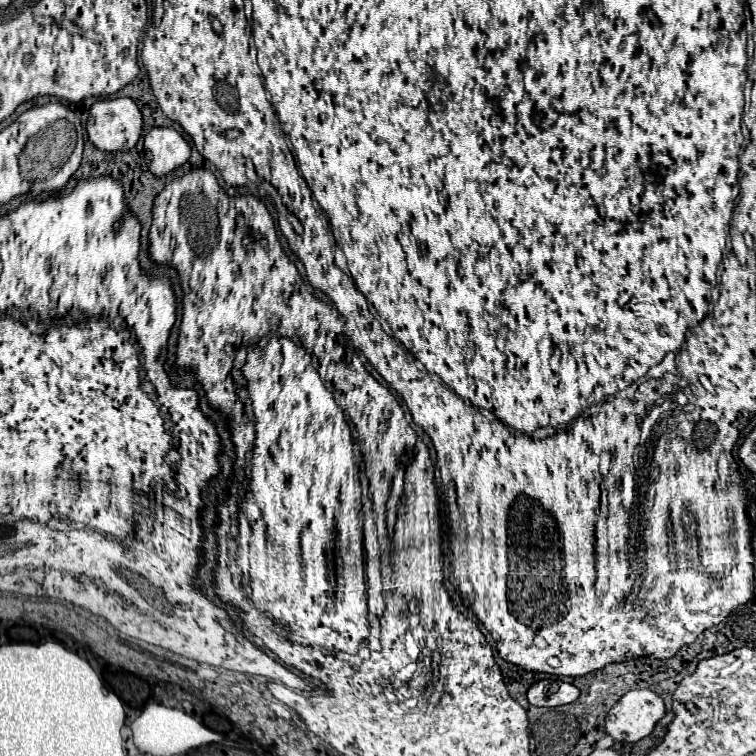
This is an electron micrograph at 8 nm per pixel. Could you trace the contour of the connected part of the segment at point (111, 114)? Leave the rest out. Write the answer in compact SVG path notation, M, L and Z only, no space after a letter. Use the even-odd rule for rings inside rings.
M98 100L86 122L88 140L104 152L132 150L142 134L142 114L134 100Z

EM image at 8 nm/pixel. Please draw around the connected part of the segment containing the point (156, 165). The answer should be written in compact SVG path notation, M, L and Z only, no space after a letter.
M154 126L144 136L148 168L154 176L166 176L190 158L190 146L174 128Z

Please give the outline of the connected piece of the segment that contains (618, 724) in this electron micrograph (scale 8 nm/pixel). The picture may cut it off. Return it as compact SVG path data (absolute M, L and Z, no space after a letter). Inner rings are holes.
M648 688L626 692L608 712L604 730L616 742L638 742L646 738L666 714L664 700Z

